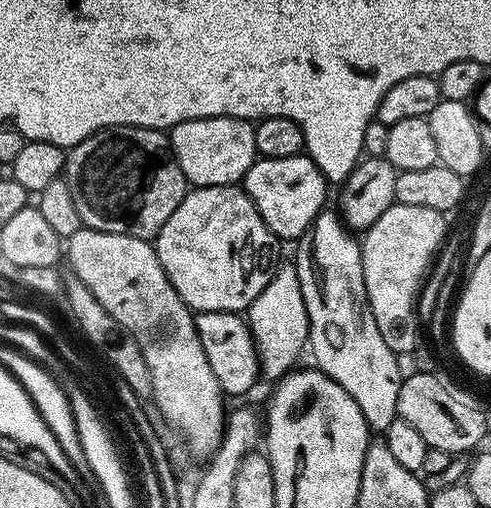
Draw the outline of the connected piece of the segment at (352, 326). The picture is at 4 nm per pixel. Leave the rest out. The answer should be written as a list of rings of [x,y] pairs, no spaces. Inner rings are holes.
[[[324,209],[311,224],[309,237],[298,240],[297,247],[299,252],[293,266],[309,317],[307,338],[309,355],[311,351],[315,358],[314,366],[337,381],[357,401],[357,409],[361,409],[372,432],[382,433],[399,414],[397,393],[405,375],[399,372],[400,360],[385,345],[373,317],[365,289],[360,240],[343,222],[338,210]]]

